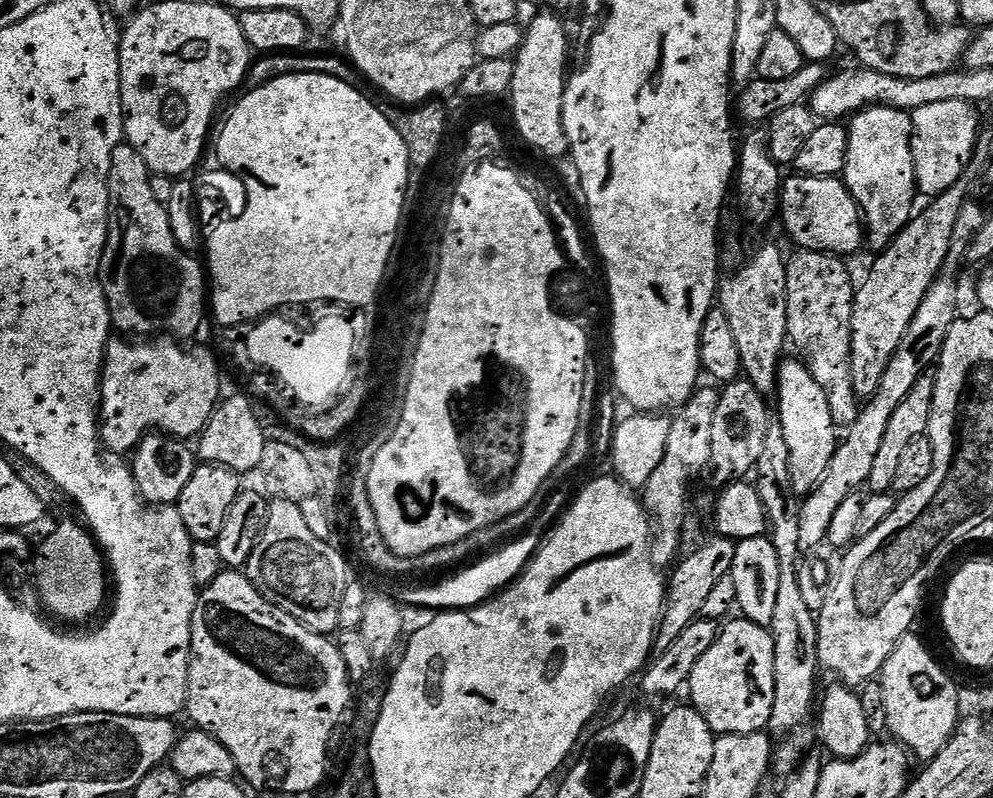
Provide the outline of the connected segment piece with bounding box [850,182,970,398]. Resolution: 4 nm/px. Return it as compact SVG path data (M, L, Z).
M958 183L940 196L929 199L928 205L921 212L919 209L888 247L877 255L880 257L873 262L868 277L862 282L860 280L855 289L850 375L860 398L870 397L874 390L878 390L878 382L882 382L882 374L886 374L886 366L890 366L898 342L902 342L902 334L906 334L918 306L922 306L926 290L930 290L936 281L936 275L946 262L946 254L950 254L954 222L958 222L958 214L970 196L966 185Z

